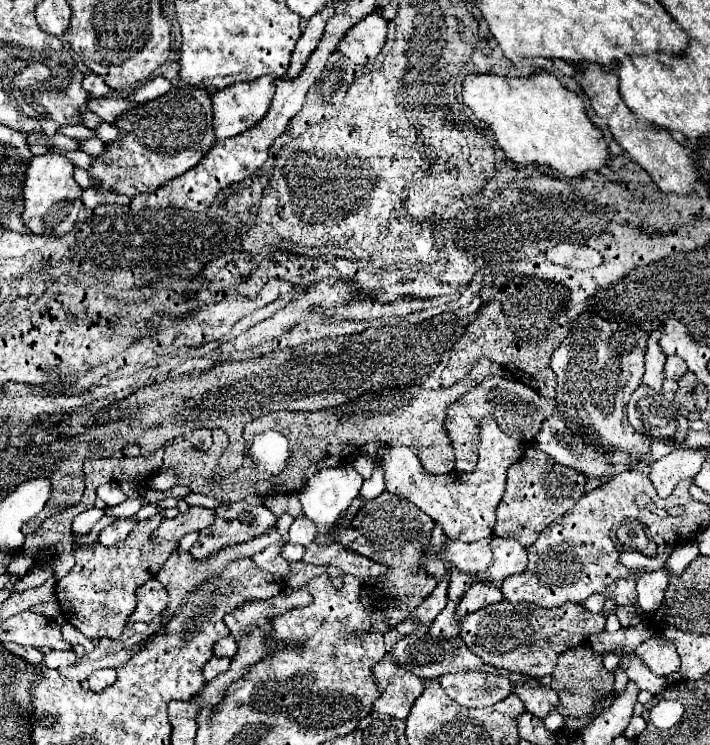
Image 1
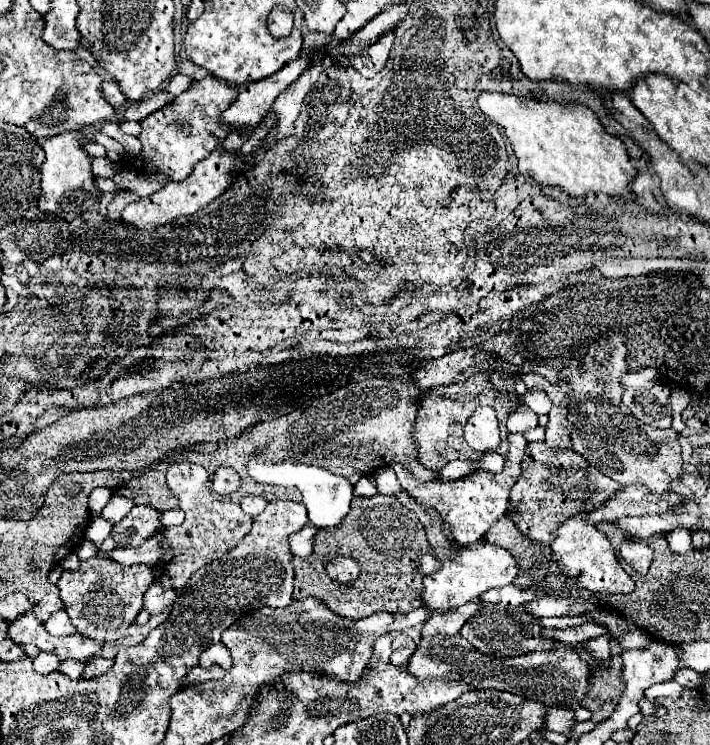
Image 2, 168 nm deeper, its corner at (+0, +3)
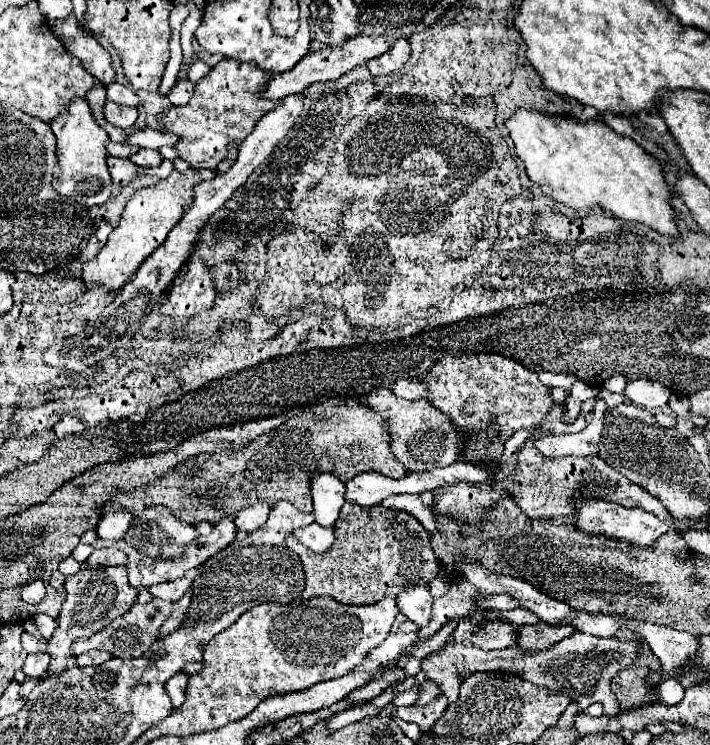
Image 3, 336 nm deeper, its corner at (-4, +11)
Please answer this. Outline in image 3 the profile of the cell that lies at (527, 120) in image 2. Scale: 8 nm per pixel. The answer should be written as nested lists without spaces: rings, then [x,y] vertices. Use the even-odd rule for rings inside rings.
[[[526,109],[516,111],[506,127],[516,145],[516,155],[526,167],[526,175],[554,201],[574,211],[598,205],[618,219],[644,223],[660,235],[680,235],[662,165],[636,141],[614,133],[598,119],[580,123]]]

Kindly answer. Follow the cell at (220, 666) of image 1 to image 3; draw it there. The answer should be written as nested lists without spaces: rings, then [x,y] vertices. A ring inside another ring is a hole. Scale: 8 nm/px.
[[[176,673],[168,683],[166,683],[166,693],[172,701],[172,707],[174,711],[180,709],[180,705],[184,703],[184,689],[186,689],[186,683],[188,683],[188,677],[184,673]]]

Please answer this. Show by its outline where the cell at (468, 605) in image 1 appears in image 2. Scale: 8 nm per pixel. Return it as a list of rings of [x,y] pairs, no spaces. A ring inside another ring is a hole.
[[[472,601],[460,609],[452,609],[452,613],[432,613],[428,623],[422,629],[422,637],[436,635],[436,633],[448,633],[456,635],[460,627],[480,609],[484,607],[484,601]]]

